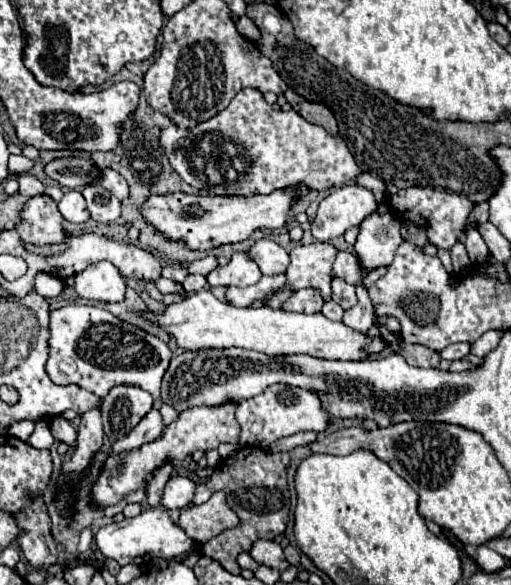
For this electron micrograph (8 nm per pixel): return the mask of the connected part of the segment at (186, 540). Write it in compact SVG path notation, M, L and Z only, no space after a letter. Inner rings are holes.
M161 506L145 508L135 518L125 518L123 522L113 522L99 528L99 532L95 534L95 542L105 558L117 560L121 566L141 566L151 562L153 558L175 558L189 552L195 546L195 542L169 518L169 512Z

